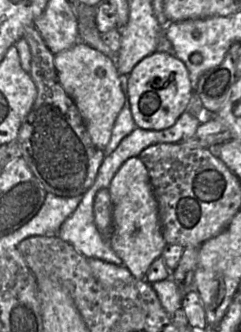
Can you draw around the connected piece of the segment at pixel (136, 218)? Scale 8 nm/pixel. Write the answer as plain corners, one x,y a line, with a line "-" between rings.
130,157
119,168
108,187
113,204
113,229
107,242
136,279
144,279
152,262
167,245
148,170
139,157

